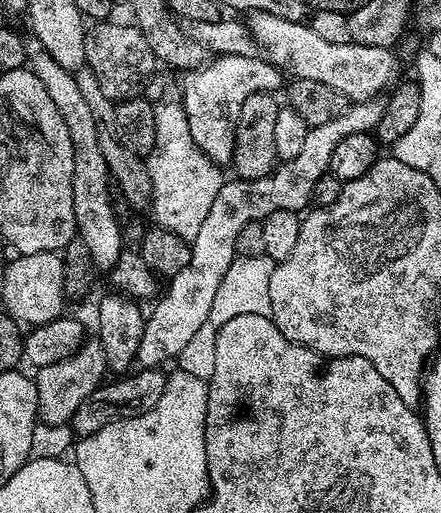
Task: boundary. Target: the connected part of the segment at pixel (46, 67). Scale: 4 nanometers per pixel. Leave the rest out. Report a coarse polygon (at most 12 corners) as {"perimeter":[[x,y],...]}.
{"perimeter":[[26,38],[43,81],[71,133],[77,234],[94,268],[123,248],[111,176],[74,72]]}

